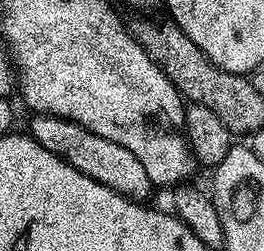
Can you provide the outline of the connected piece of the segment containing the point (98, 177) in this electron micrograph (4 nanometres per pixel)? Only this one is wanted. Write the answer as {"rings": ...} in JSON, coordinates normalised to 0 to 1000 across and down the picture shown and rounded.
{"rings":[[[155,450],[121,470],[110,538],[174,606],[216,614],[223,637],[250,641],[265,669],[299,673],[318,705],[341,705],[364,737],[409,741],[417,765],[455,769],[530,809],[561,797],[557,781],[580,765],[572,713],[534,657],[534,633],[519,633],[504,602],[473,602],[458,570],[428,570],[428,554],[383,554],[383,538],[352,538],[352,522],[242,466]]]}

